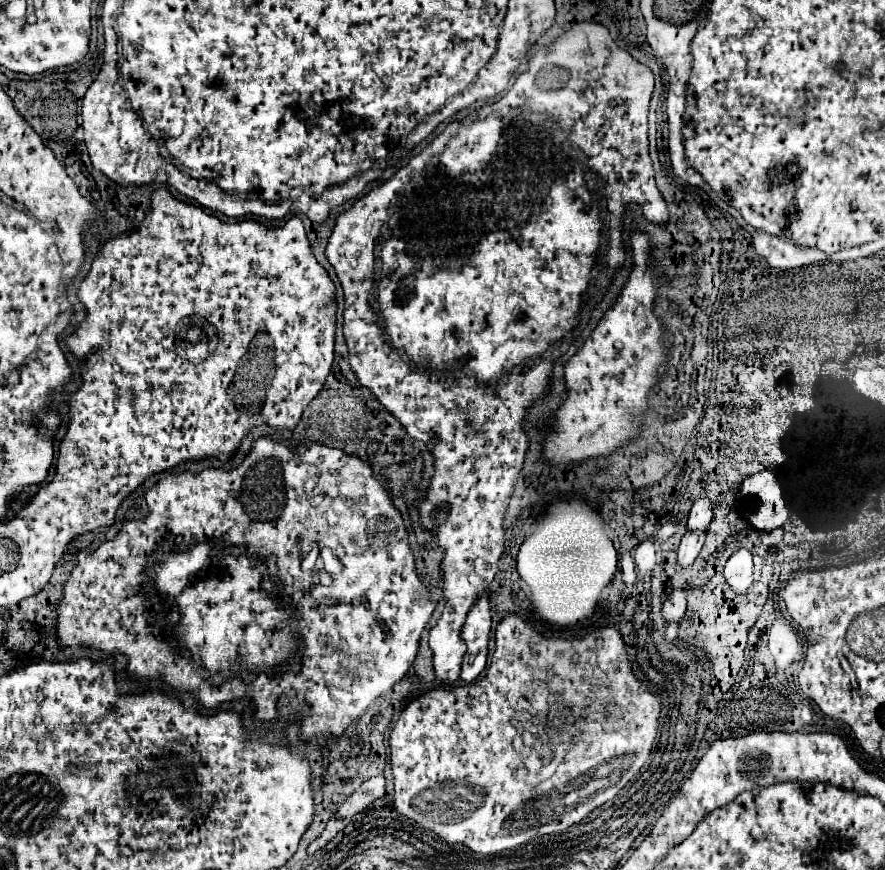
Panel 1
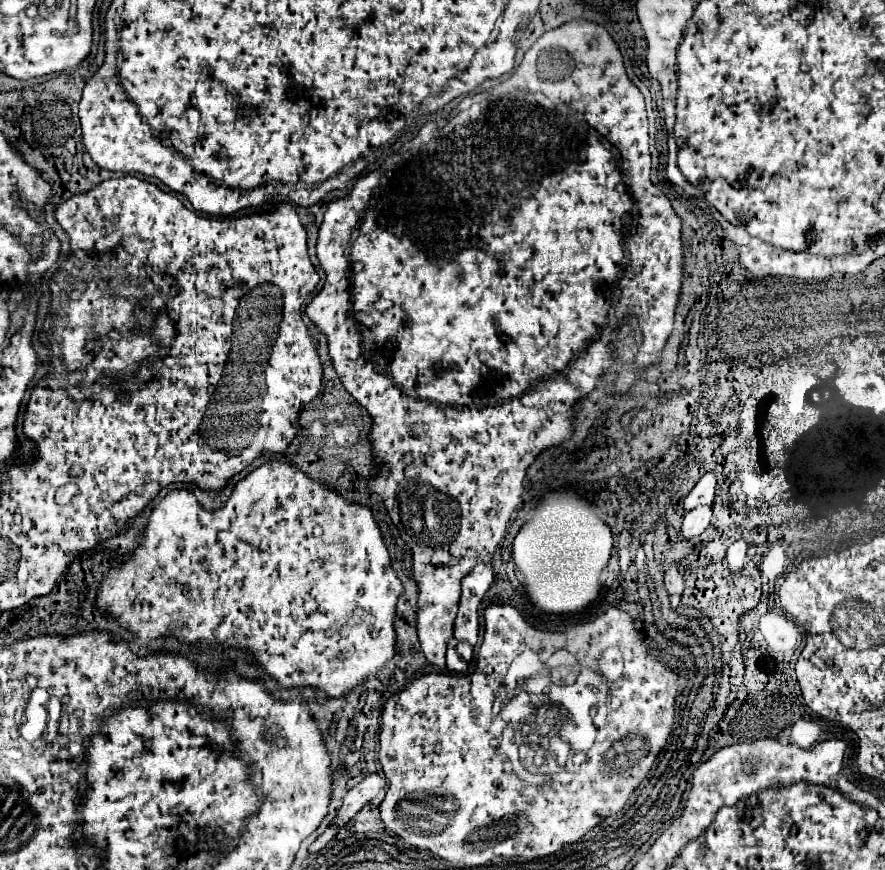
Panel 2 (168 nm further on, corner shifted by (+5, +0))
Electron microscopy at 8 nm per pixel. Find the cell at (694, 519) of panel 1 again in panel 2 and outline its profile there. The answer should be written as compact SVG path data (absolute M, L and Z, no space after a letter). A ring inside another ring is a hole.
M706 473L694 485L694 489L688 493L688 497L684 499L684 509L692 511L698 505L712 505L712 501L714 501L714 487L716 487L716 477L712 473Z

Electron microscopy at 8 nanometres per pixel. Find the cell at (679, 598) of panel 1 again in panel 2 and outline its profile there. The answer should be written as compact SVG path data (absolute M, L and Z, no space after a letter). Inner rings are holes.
M672 565L668 571L666 571L666 577L664 577L664 587L668 591L668 595L682 595L684 591L684 581L682 581L682 571L678 565Z

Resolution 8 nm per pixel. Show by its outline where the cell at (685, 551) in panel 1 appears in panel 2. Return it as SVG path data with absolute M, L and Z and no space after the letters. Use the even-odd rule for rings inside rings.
M700 507L700 509L688 511L684 515L684 523L682 523L682 537L686 541L700 537L704 533L704 529L710 525L710 515L712 515L710 507Z

